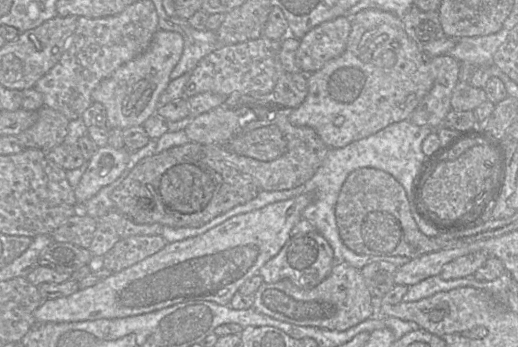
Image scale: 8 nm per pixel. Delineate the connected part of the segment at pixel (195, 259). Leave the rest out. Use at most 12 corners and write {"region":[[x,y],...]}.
{"region":[[304,193],[233,216],[94,286],[35,324],[229,305],[279,253]]}

